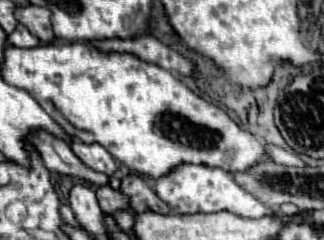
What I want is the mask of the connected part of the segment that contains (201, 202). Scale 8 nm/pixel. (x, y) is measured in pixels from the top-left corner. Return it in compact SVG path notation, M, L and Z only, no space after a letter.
M183 164L177 166L171 174L155 180L155 192L159 198L171 208L171 214L193 214L193 212L233 212L241 218L263 218L263 216L277 216L277 212L265 204L261 204L255 196L247 194L229 172L221 168L209 166L193 166Z

